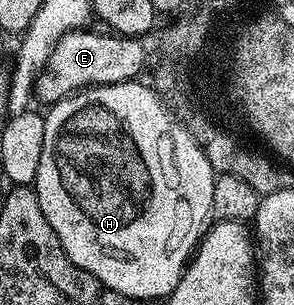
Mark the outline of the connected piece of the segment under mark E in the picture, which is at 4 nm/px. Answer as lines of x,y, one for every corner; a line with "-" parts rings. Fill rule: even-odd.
82,29
80,31
72,31
63,36
63,38
55,45
55,49
51,51
51,57
47,57
45,68
37,75
37,85
35,88
36,98
42,99
45,105
58,103
60,99
67,98
90,85
104,85
106,83
128,83
136,80
137,75
144,67
150,66
151,59
146,57
144,47
141,44
130,42
126,37
122,37
116,33
104,33
100,35
97,31
89,31
90,29

